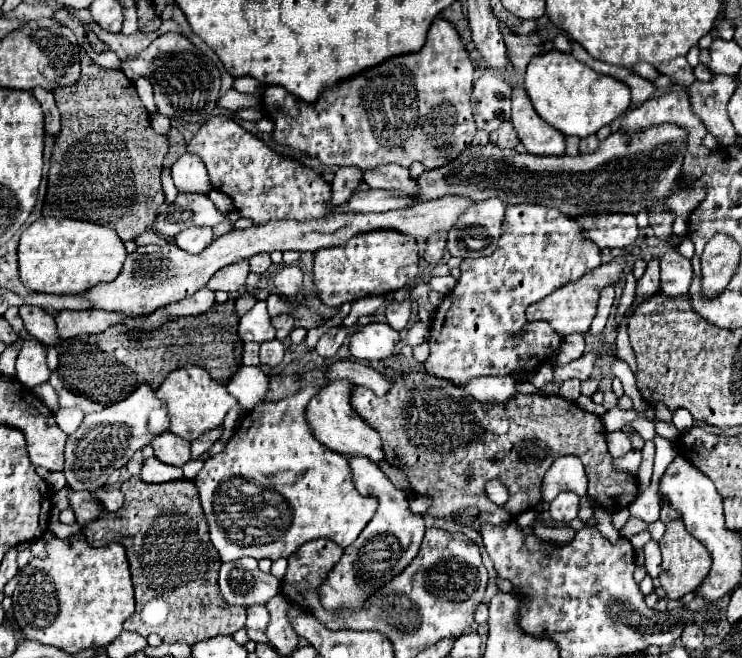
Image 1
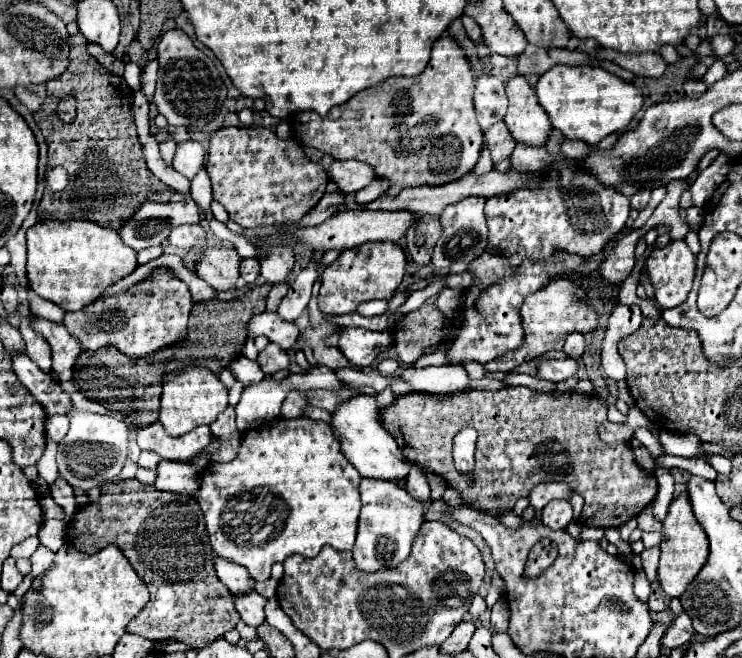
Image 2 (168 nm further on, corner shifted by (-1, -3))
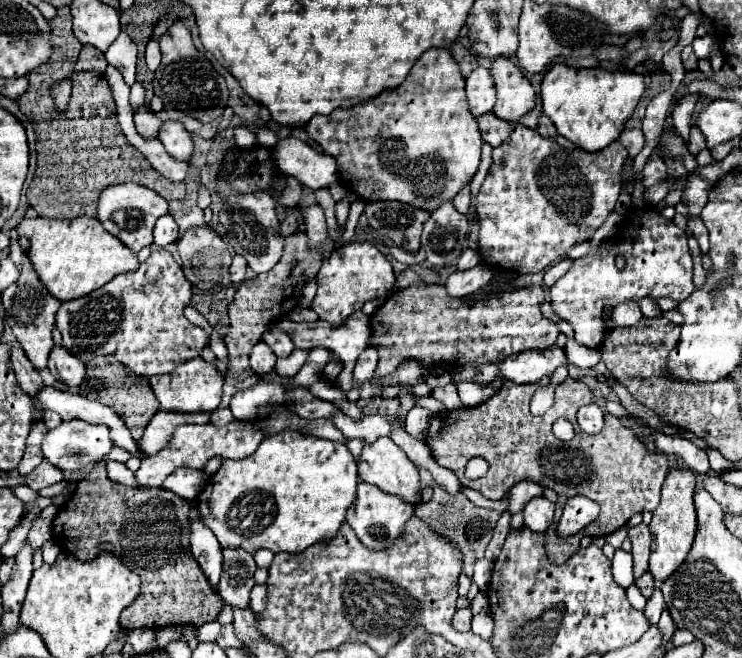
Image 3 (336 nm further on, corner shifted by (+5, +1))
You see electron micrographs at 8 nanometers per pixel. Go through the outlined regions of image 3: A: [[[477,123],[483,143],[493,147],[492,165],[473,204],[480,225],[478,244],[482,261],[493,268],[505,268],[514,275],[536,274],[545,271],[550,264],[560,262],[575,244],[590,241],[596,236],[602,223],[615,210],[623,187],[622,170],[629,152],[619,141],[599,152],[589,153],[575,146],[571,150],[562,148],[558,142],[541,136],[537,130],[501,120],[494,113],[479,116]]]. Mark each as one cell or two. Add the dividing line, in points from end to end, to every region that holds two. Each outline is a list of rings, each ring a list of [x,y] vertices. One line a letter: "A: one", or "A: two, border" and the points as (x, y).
A: two, border (516, 124), (507, 135), (507, 138), (493, 147)

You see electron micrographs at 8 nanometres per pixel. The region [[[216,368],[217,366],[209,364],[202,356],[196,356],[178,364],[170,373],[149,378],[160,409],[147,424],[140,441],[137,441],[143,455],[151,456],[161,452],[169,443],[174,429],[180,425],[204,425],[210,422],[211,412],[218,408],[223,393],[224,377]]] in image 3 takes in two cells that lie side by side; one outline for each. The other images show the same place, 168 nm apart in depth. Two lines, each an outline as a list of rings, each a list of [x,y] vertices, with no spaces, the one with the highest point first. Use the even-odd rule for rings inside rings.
[[[196,356],[196,358],[178,364],[170,373],[149,378],[150,387],[158,399],[159,407],[164,411],[187,414],[211,413],[216,410],[221,402],[224,384],[224,377],[216,368],[217,366],[209,364],[202,356]]]
[[[160,408],[159,412],[156,412],[147,424],[140,441],[137,441],[138,446],[143,455],[154,455],[154,453],[161,452],[162,448],[167,446],[174,429],[183,424],[204,425],[210,422],[210,417],[211,413],[208,412],[187,414],[164,411]]]

